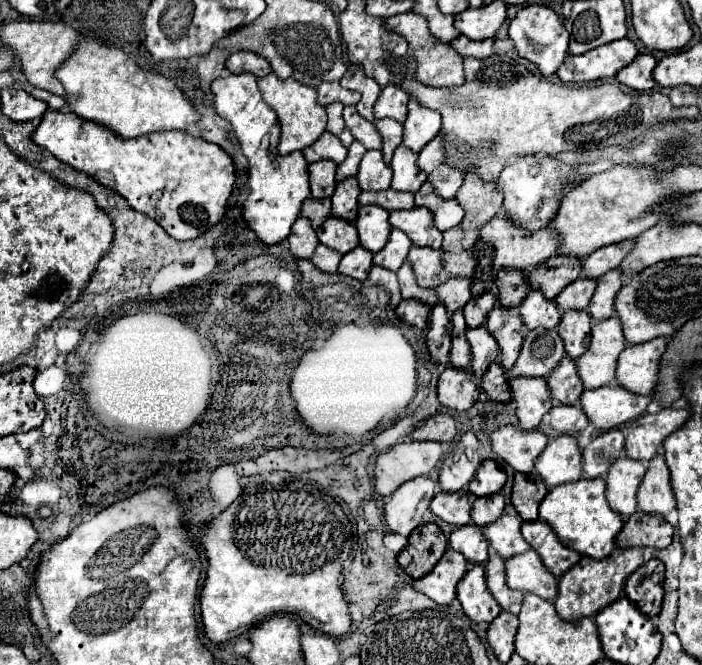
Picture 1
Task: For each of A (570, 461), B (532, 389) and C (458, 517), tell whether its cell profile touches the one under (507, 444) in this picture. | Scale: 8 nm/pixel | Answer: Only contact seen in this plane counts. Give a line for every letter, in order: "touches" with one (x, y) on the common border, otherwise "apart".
A: touches (540, 453)
B: touches (527, 429)
C: apart

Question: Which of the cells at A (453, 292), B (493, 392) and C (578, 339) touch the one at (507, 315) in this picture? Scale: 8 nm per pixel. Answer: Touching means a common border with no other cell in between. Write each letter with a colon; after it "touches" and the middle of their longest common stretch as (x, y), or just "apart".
A: apart
B: touches (502, 366)
C: apart

